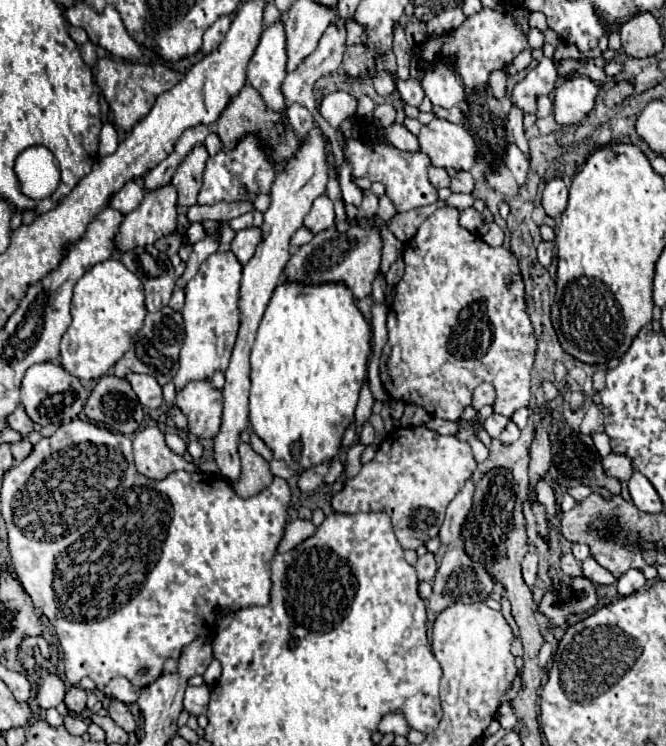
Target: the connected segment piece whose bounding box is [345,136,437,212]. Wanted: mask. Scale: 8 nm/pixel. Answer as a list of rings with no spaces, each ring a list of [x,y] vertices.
[[[357,136],[345,144],[345,156],[353,166],[353,178],[369,176],[373,182],[377,180],[385,184],[387,196],[393,200],[397,212],[409,212],[413,208],[437,202],[437,190],[427,180],[429,158],[423,152],[403,152],[381,144],[379,140],[365,140],[365,136]]]

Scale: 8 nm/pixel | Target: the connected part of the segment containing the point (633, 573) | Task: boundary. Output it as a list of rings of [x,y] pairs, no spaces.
[[[629,570],[629,572],[625,572],[621,578],[619,578],[619,582],[617,582],[617,592],[621,594],[621,596],[627,596],[627,594],[633,594],[633,592],[637,592],[637,590],[641,590],[643,586],[645,586],[645,576],[643,576],[643,572],[641,570]]]

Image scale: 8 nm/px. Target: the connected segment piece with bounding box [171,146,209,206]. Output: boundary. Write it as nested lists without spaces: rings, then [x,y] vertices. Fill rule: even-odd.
[[[203,146],[193,148],[193,152],[183,160],[179,170],[175,172],[171,184],[179,192],[179,204],[193,206],[197,202],[199,190],[201,190],[201,180],[203,180],[203,170],[209,160],[209,154],[205,152]]]

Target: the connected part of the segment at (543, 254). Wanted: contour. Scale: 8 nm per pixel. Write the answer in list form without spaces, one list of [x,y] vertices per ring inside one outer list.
[[[541,242],[537,248],[537,260],[543,268],[549,268],[553,262],[553,244],[551,242]]]

